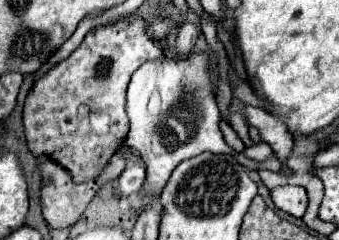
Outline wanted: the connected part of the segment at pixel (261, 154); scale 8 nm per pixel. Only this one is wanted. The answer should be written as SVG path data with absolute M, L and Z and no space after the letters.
M259 142L253 146L246 147L242 154L249 159L262 162L272 157L272 148L265 142Z

